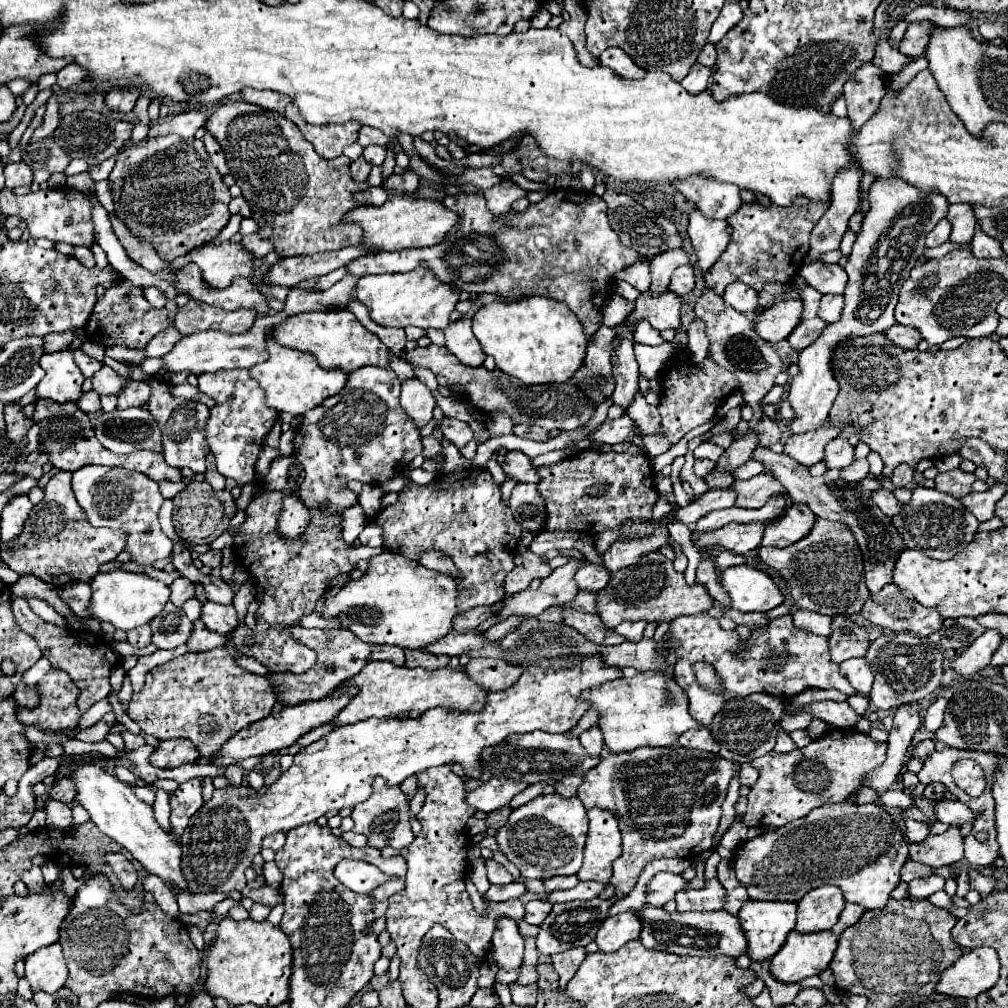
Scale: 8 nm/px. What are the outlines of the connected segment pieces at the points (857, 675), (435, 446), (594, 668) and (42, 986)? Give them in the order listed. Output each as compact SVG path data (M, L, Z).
M848 659L844 663L840 663L840 671L844 673L844 677L850 681L850 685L858 691L858 693L868 693L872 689L874 683L874 673L868 665L868 661L862 659Z
M430 435L430 437L424 437L422 443L424 443L424 451L422 451L424 457L432 457L432 455L436 455L436 453L442 451L440 441L438 441L436 437L432 437L432 435Z
M602 655L584 657L576 667L570 669L542 669L530 667L524 671L520 681L512 685L512 689L496 691L488 695L488 705L480 713L468 711L450 711L444 707L434 707L422 713L420 719L400 719L400 717L370 717L360 723L336 727L332 733L322 737L320 741L304 747L296 757L292 767L280 775L280 779L270 787L260 787L252 793L250 787L226 787L216 789L212 799L202 805L202 809L190 817L188 827L184 829L180 843L184 849L184 877L188 879L188 889L192 893L212 893L212 891L242 891L246 887L244 871L252 865L252 857L260 853L260 843L266 835L278 831L290 831L294 827L306 825L322 817L330 809L344 809L362 803L372 793L374 777L382 777L388 785L400 785L406 777L426 771L438 765L458 763L464 769L464 775L472 779L480 779L482 775L482 751L486 747L502 743L512 733L530 733L530 731L546 731L546 733L566 733L576 727L580 717L590 709L588 701L580 699L584 689L594 685L612 681L622 677L618 667L610 667L604 663Z
M60 943L38 949L38 953L32 953L32 957L26 959L26 979L30 981L32 991L56 993L64 987L68 967Z

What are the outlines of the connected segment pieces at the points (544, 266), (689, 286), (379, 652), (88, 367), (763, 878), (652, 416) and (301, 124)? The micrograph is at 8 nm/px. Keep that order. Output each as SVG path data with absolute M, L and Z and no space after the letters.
M554 189L548 193L546 199L542 199L540 203L534 203L534 205L528 205L526 211L522 213L516 213L516 211L508 211L504 215L494 215L488 207L486 207L486 199L482 195L466 195L466 193L458 193L456 199L454 195L448 195L444 199L444 205L450 209L450 211L456 211L460 215L460 223L448 233L448 237L438 245L438 247L424 247L424 249L402 249L402 251L382 251L382 253L372 253L372 255L366 255L366 257L360 257L352 263L348 263L348 273L354 275L354 277L364 277L368 273L406 273L406 271L412 271L420 265L428 265L436 277L440 277L442 281L448 281L454 285L454 289L458 291L468 291L470 295L474 293L498 293L498 295L504 295L504 297L522 297L522 295L544 295L544 297L550 297L550 299L558 299L562 303L566 303L574 315L578 317L578 321L584 325L584 333L590 337L600 325L602 325L602 313L600 309L604 307L604 301L608 299L608 295L612 293L612 283L614 283L614 273L626 269L628 265L632 265L632 261L636 261L640 255L628 247L624 247L618 239L618 235L612 231L610 223L608 223L608 205L604 203L602 197L594 195L592 191L574 191L574 189Z
M692 265L678 267L676 273L672 275L672 281L670 281L670 289L680 295L688 295L694 289L694 285L696 285L696 273L694 273Z
M374 645L370 653L372 661L390 661L394 665L404 665L404 649L392 645Z
M78 349L74 351L74 359L76 359L76 365L80 367L80 371L84 373L84 377L92 377L96 371L98 371L98 367L96 367L96 359L92 359L92 357L88 357L86 353L80 353Z
M844 801L822 805L800 821L744 841L736 849L734 871L752 901L798 903L814 887L836 885L848 903L880 909L900 883L900 867L906 859L908 843L884 807Z
M638 391L626 411L626 415L636 423L636 427L648 435L648 433L658 433L660 431L660 415L656 413L656 407L650 407L642 393Z
M288 105L284 113L292 123L298 125L300 133L304 135L306 141L310 141L316 149L316 153L324 159L336 159L342 155L342 149L346 145L356 143L358 139L358 129L360 125L356 121L348 121L342 125L310 125L304 121L296 105Z

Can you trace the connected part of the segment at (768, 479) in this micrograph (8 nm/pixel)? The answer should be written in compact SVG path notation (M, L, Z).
M766 469L760 475L746 479L746 481L734 481L732 489L736 489L738 493L738 507L746 507L746 509L758 509L762 505L768 503L768 499L786 493L784 485L780 485L774 477L772 471Z

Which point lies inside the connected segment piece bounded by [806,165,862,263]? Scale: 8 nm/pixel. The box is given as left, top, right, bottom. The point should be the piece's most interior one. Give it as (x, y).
(828, 232)

